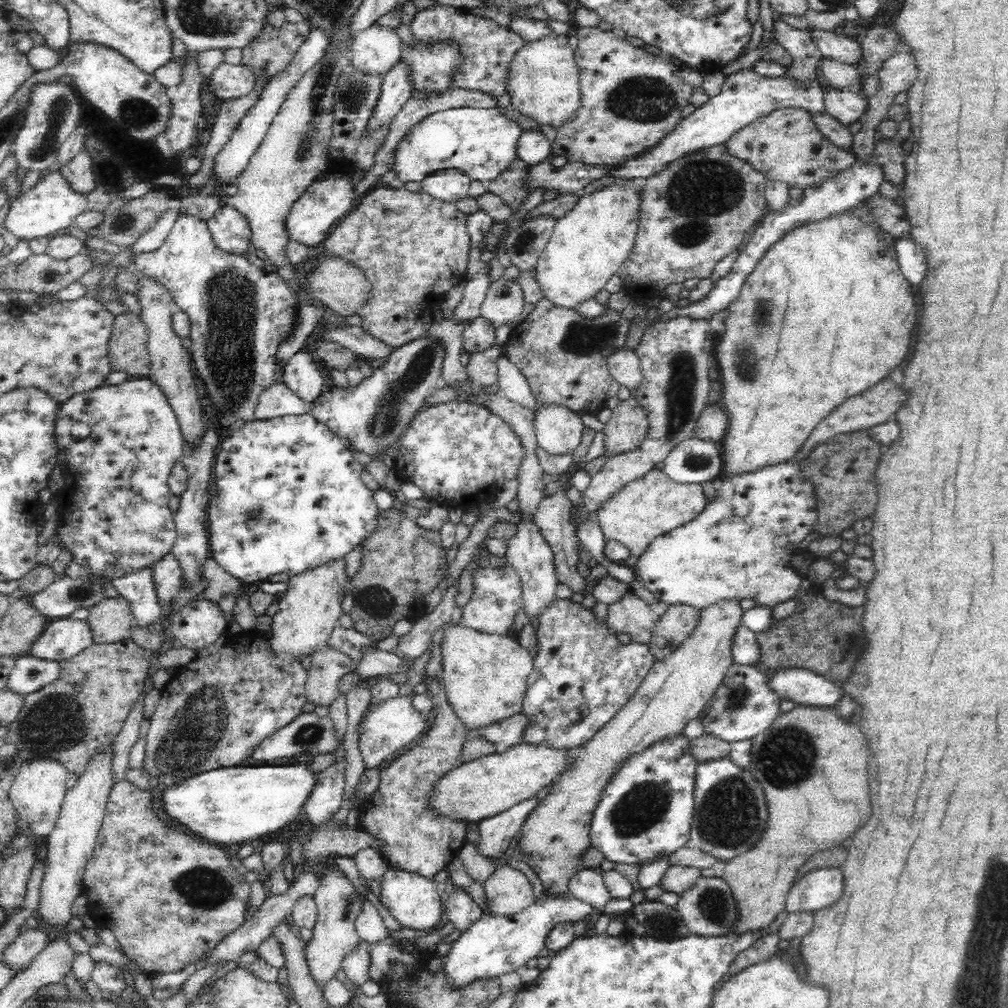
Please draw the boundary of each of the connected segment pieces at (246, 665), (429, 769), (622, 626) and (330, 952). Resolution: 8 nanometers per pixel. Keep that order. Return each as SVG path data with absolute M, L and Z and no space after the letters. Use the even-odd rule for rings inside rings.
M256 632L248 638L242 636L242 646L238 642L234 644L234 640L228 640L224 648L210 658L192 660L176 670L172 680L162 688L162 700L150 718L150 730L146 736L146 774L164 786L172 786L174 782L188 780L210 770L238 768L240 762L252 756L256 746L302 714L304 704L308 704L306 678L308 672L302 668L302 664L288 656L276 656L276 652L268 648L268 636L262 632Z
M424 676L428 682L428 698L434 704L434 726L426 734L426 738L394 758L390 764L380 768L380 784L378 790L360 804L360 830L370 832L378 838L384 848L382 856L390 864L390 868L406 870L412 874L420 874L428 880L434 880L438 872L448 868L452 860L458 856L460 848L466 840L466 822L452 822L450 818L436 818L428 810L428 794L432 794L432 786L450 770L462 766L462 746L468 742L468 728L456 716L452 706L446 700L444 682L432 680Z
M632 592L608 604L608 616L606 616L608 628L614 630L618 636L628 634L632 644L648 646L658 622L660 616L656 616L644 600L632 596Z
M338 866L326 868L322 874L316 874L316 908L318 908L318 920L312 930L312 940L304 948L304 956L310 966L310 974L316 980L316 984L324 990L324 984L330 978L336 978L336 972L342 970L342 960L354 952L360 944L360 936L356 932L356 918L362 914L364 900L360 890L352 884L352 880L340 870Z

